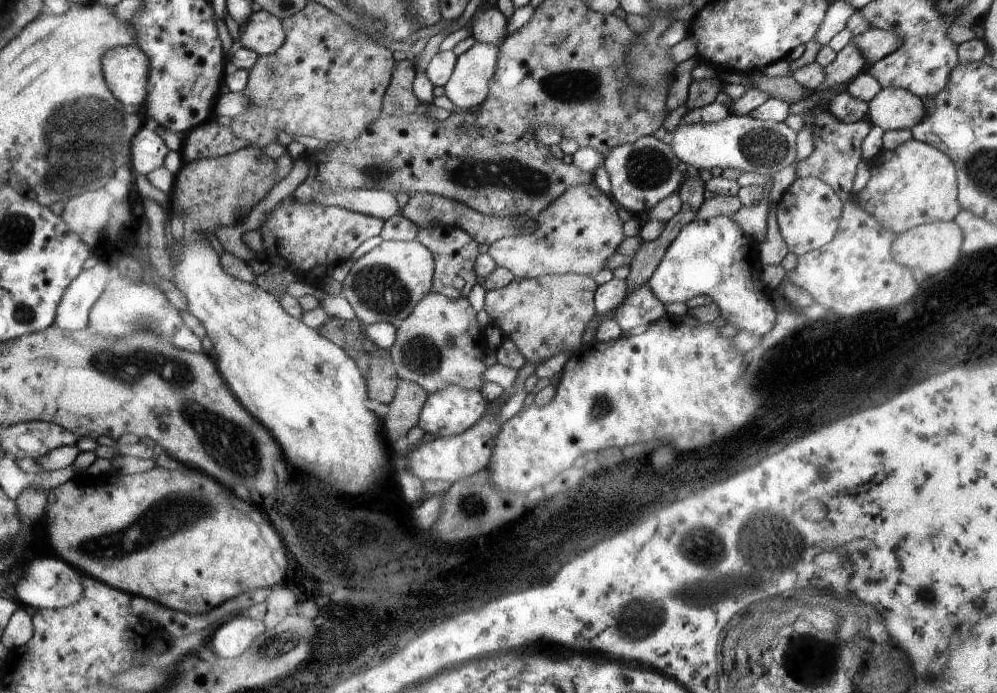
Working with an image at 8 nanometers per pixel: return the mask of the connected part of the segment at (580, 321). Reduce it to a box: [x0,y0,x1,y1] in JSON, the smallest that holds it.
[483,273,597,364]

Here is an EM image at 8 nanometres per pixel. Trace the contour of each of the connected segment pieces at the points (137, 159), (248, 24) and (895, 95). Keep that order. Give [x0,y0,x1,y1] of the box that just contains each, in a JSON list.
[[131,122,169,175],[236,9,284,55],[866,88,924,131]]

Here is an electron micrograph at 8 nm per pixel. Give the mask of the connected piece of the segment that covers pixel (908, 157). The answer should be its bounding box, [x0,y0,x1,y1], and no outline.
[854,138,961,233]

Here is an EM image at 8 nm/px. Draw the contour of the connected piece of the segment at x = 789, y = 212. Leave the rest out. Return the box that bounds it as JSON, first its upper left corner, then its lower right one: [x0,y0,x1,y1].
[775,177,844,257]

